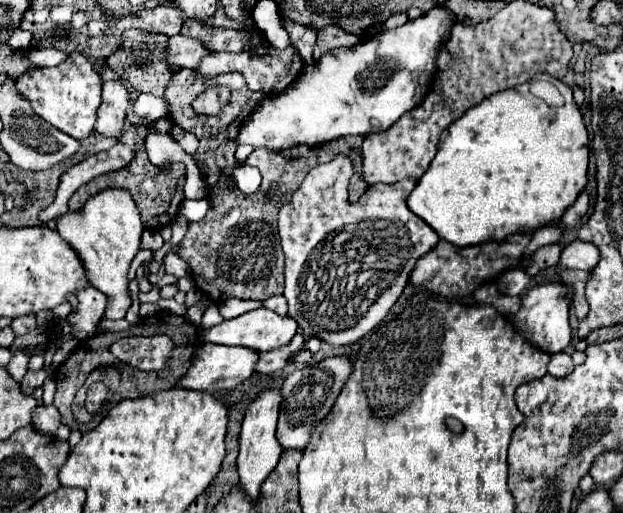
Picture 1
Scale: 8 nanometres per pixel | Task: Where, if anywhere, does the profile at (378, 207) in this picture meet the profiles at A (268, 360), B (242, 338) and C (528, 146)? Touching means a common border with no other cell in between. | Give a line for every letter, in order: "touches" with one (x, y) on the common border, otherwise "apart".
A: touches (304, 336)
B: touches (294, 320)
C: touches (419, 216)

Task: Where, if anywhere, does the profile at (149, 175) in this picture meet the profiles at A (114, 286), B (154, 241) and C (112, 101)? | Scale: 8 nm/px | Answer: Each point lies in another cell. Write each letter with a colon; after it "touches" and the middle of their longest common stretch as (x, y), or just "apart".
A: touches (119, 189)
B: touches (150, 229)
C: apart

